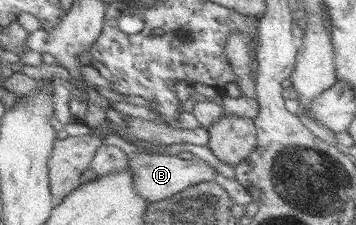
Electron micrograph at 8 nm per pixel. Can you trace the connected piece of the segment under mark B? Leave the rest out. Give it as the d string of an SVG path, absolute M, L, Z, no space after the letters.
M135 153L128 159L128 166L131 168L133 193L147 203L159 202L163 198L169 198L178 194L181 190L200 184L201 182L212 181L215 177L215 170L203 160L191 157L187 160L174 155L163 155L158 153Z

